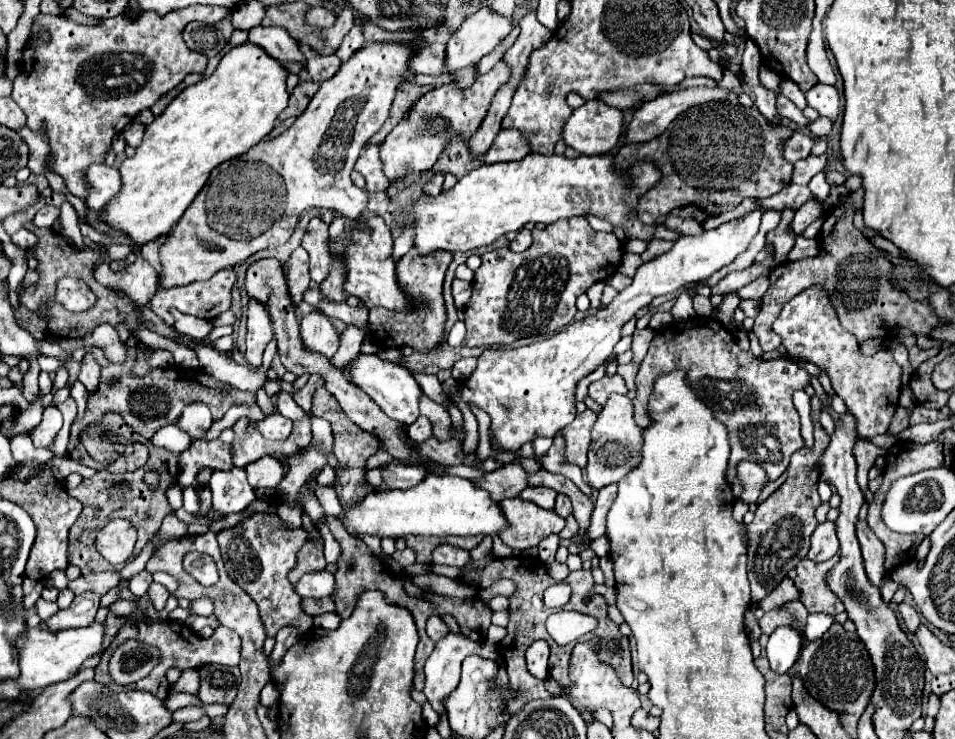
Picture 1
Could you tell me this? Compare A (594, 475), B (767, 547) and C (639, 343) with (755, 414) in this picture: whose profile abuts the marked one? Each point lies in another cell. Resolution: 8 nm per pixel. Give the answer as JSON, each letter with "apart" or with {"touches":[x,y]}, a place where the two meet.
{"A":{"touches":[637,424]},"B":{"touches":[791,455]},"C":{"touches":[649,344]}}

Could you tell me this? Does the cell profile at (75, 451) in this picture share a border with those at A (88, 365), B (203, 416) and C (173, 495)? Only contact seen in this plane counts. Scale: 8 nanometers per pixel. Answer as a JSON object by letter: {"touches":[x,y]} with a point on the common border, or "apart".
{"A":{"touches":[98,382]},"B":{"touches":[197,402]},"C":"apart"}

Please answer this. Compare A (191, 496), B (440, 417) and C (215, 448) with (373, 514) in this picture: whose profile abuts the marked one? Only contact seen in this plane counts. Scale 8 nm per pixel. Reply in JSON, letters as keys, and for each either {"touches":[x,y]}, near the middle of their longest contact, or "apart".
{"A":"apart","B":"apart","C":"apart"}

